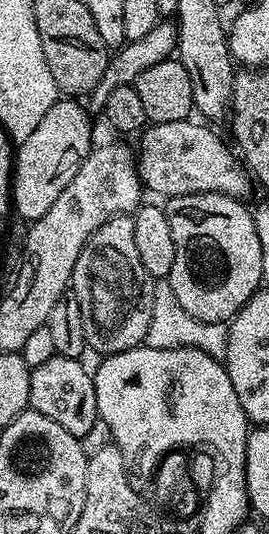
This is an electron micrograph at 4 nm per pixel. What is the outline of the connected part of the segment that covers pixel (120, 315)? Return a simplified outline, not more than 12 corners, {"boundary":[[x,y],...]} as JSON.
{"boundary":[[109,219],[85,243],[70,292],[87,348],[144,344],[155,281],[133,220]]}

